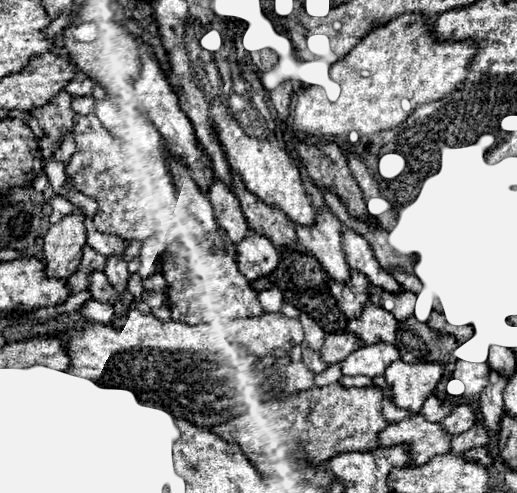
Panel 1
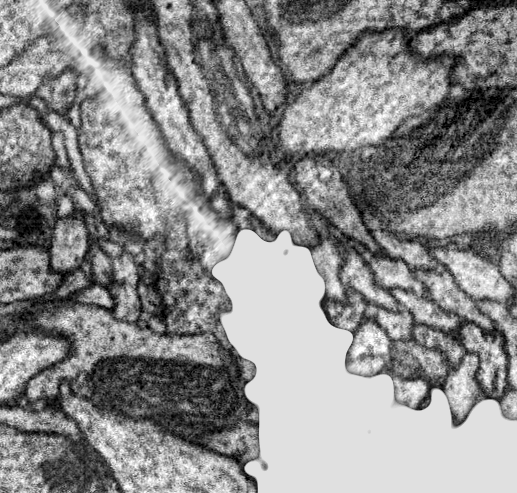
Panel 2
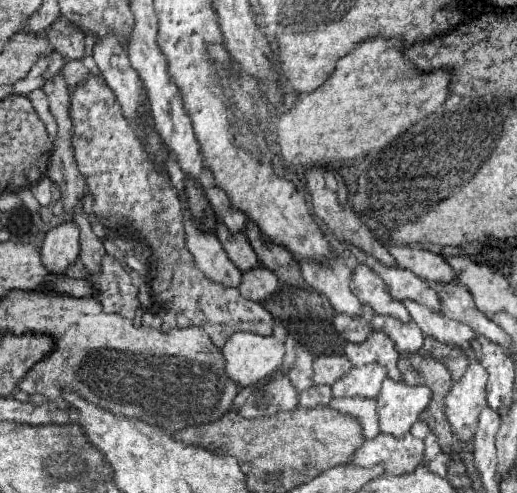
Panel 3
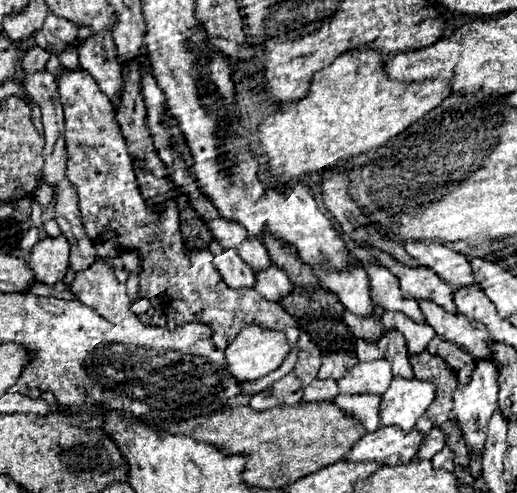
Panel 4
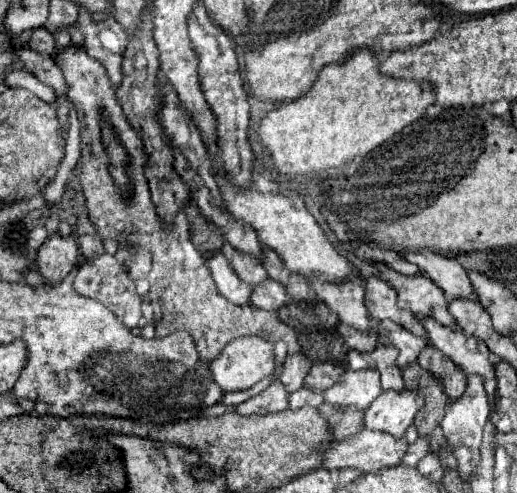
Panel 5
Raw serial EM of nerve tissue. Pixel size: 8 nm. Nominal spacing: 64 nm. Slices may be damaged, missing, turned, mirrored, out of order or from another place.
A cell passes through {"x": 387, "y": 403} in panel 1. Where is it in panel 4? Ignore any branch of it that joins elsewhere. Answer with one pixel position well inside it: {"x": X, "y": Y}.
{"x": 365, "y": 407}

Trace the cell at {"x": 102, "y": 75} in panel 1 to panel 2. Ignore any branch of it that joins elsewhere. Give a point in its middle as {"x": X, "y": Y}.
{"x": 107, "y": 24}

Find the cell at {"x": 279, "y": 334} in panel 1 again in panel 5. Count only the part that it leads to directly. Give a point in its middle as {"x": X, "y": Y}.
{"x": 246, "y": 360}

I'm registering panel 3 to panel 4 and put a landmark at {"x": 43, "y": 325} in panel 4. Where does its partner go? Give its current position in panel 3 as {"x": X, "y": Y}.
{"x": 52, "y": 318}

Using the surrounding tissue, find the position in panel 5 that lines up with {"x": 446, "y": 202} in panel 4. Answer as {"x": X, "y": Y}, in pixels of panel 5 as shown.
{"x": 437, "y": 209}

